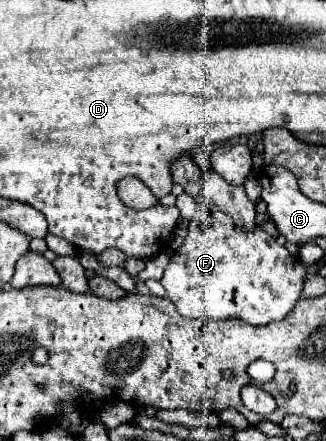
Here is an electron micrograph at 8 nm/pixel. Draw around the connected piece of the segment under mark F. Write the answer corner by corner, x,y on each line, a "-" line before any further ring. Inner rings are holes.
213,203
203,205
191,227
185,229
185,237
179,243
179,251
171,257
167,265
161,285
167,291
167,299
173,301
177,311
189,319
241,319
249,325
267,325
271,321
279,321
287,317
287,313
295,307
301,297
303,277
307,275
303,261
297,255
291,255
283,245
279,245
269,233
263,229
251,233
235,231
235,223

